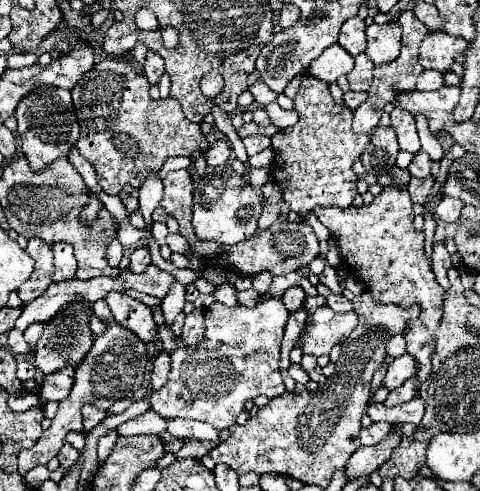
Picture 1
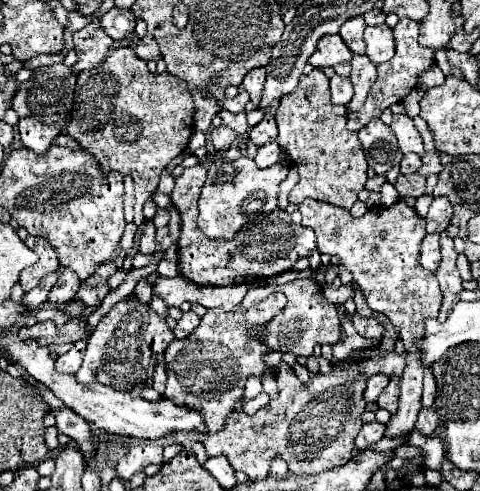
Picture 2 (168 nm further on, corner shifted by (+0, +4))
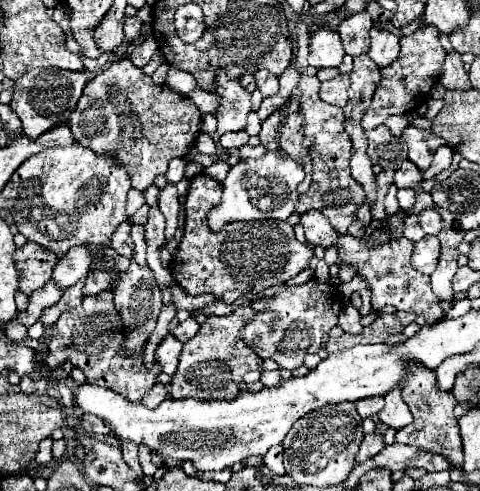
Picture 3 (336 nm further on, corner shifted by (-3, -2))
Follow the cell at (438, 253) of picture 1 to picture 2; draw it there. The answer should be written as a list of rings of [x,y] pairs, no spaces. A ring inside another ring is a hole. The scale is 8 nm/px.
[[[434,233],[434,235],[426,235],[424,241],[420,243],[420,265],[424,269],[430,269],[430,271],[436,271],[438,269],[438,263],[440,263],[440,235]]]

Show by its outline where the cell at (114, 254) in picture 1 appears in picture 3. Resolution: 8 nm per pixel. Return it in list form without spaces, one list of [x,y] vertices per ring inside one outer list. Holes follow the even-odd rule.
[[[99,269],[97,271],[89,271],[89,275],[85,279],[83,293],[85,295],[99,295],[99,293],[109,289],[111,281],[113,281],[113,275],[107,273],[107,271],[99,271]]]

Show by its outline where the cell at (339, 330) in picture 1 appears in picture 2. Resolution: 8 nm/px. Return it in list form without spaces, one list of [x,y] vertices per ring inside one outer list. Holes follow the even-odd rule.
[[[296,279],[280,289],[286,295],[286,307],[272,319],[268,325],[252,329],[252,337],[262,341],[270,351],[292,353],[292,355],[312,355],[316,345],[330,343],[334,345],[340,339],[340,319],[334,303],[324,299],[322,289],[314,279]]]

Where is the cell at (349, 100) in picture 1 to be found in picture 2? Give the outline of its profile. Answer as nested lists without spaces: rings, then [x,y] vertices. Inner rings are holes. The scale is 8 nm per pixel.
[[[334,75],[330,79],[330,93],[332,93],[332,103],[334,105],[348,105],[348,101],[352,99],[352,93],[354,93],[350,77]]]

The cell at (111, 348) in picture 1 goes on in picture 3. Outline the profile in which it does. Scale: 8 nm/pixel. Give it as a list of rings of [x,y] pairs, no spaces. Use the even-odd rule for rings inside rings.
[[[131,263],[131,267],[125,273],[121,273],[121,277],[119,277],[113,303],[121,315],[121,321],[123,321],[123,339],[125,339],[123,345],[125,345],[125,349],[131,349],[137,353],[143,347],[143,343],[147,341],[147,337],[151,335],[151,331],[155,329],[157,317],[163,307],[161,305],[161,291],[151,275],[151,269]]]

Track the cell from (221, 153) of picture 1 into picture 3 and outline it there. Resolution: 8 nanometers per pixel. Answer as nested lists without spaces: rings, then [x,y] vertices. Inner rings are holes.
[[[231,131],[231,133],[225,133],[219,137],[219,145],[223,147],[223,151],[233,151],[233,149],[239,149],[247,143],[249,135],[245,131]]]

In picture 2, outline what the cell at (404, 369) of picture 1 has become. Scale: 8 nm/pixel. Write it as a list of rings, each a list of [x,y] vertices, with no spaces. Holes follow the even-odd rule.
[[[374,375],[374,377],[366,383],[366,387],[364,387],[364,399],[366,399],[366,403],[374,403],[386,385],[388,385],[388,377],[384,377],[384,375]]]

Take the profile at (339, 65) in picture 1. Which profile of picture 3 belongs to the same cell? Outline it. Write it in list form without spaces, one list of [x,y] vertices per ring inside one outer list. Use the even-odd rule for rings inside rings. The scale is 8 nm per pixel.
[[[317,31],[309,37],[309,65],[311,67],[339,67],[345,57],[343,43],[337,31]]]

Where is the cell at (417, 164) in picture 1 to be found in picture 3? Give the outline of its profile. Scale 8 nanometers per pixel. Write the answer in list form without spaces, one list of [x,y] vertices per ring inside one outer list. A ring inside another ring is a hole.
[[[403,161],[403,165],[395,171],[395,185],[397,187],[417,187],[417,183],[423,179],[423,171],[411,161]]]

